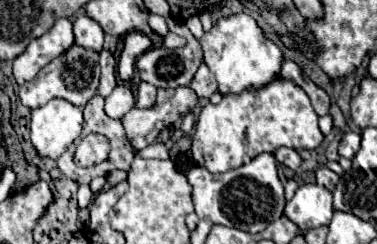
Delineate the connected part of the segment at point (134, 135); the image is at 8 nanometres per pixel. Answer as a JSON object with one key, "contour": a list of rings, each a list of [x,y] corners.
{"contour":[[[190,87],[158,89],[158,99],[152,107],[148,109],[132,107],[132,111],[128,111],[122,117],[126,137],[136,151],[144,149],[156,139],[156,135],[162,129],[174,125],[196,105],[198,105],[198,95]]]}

